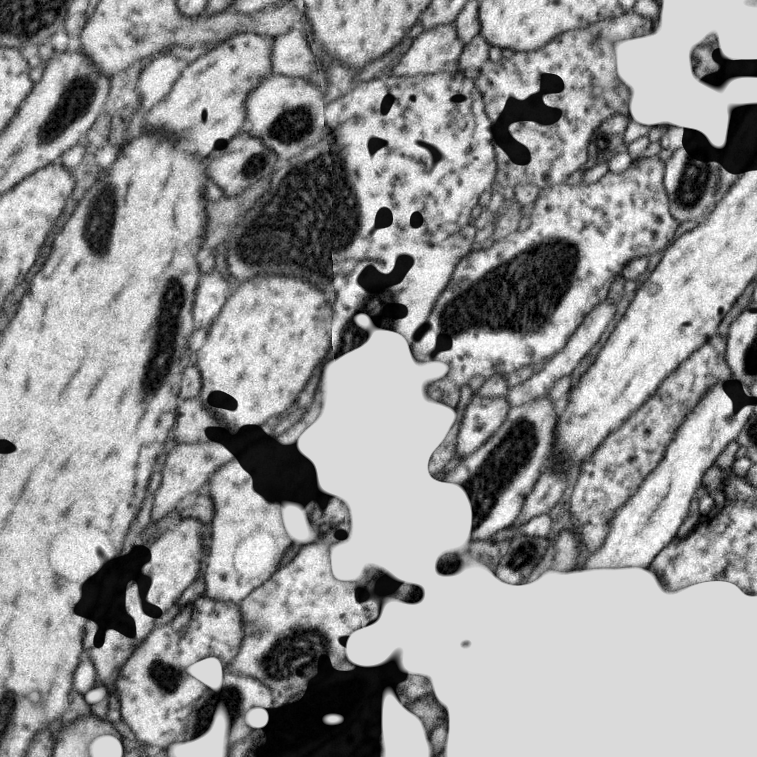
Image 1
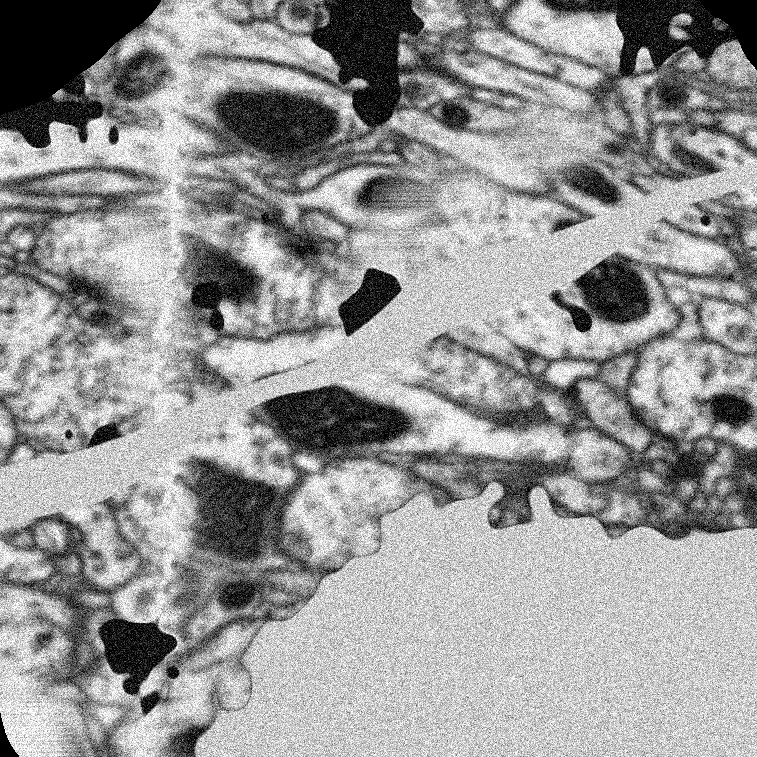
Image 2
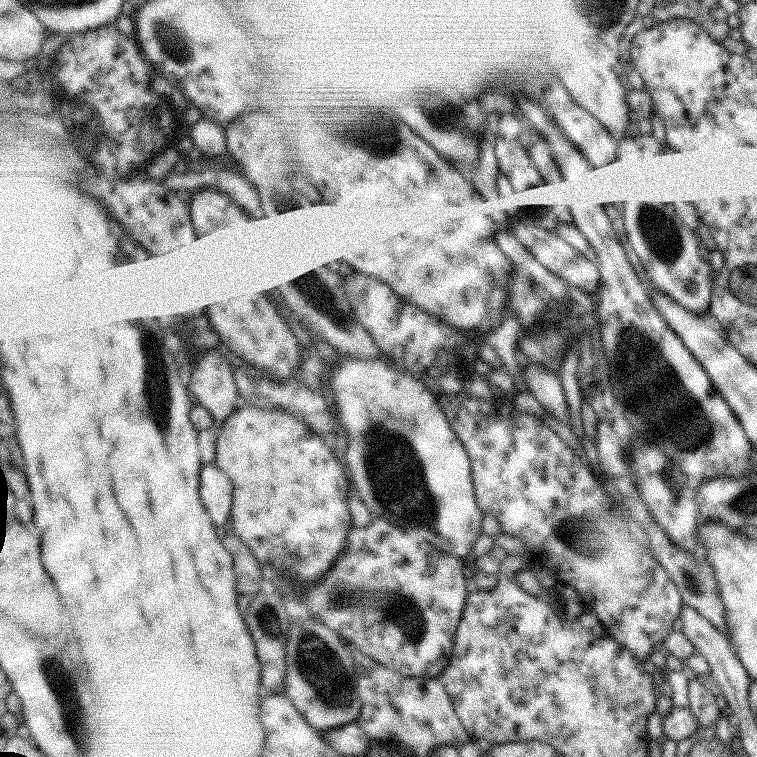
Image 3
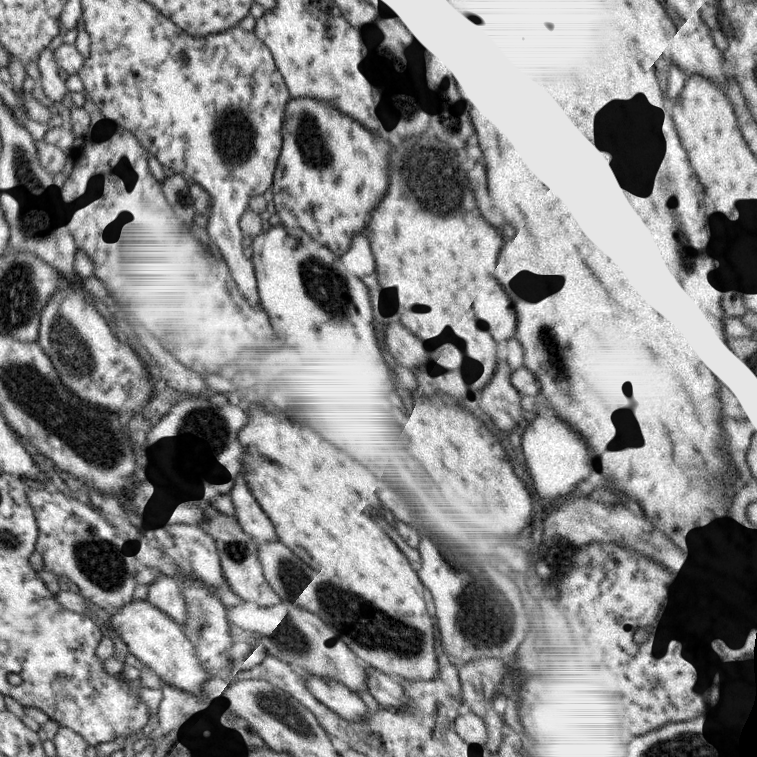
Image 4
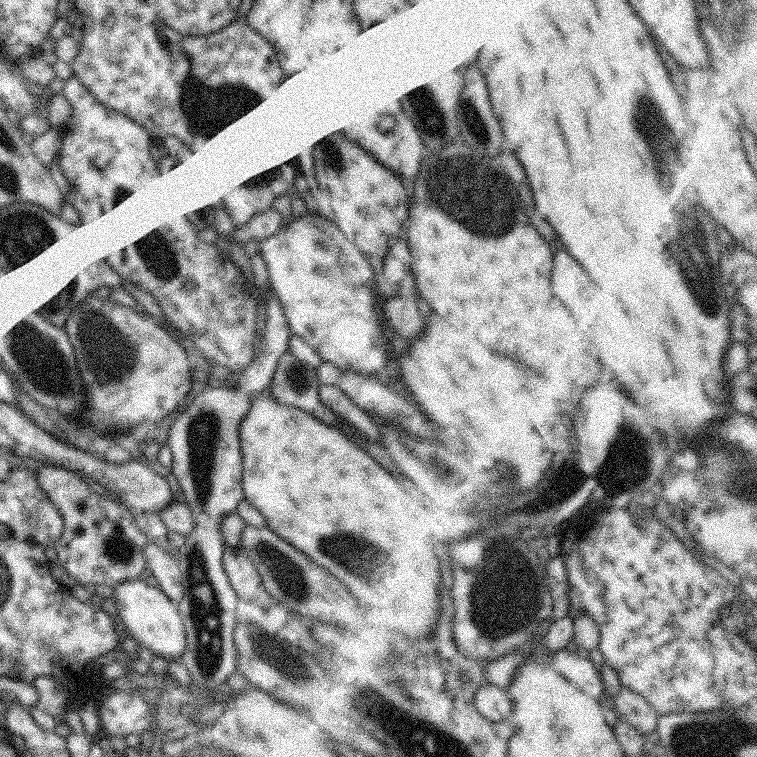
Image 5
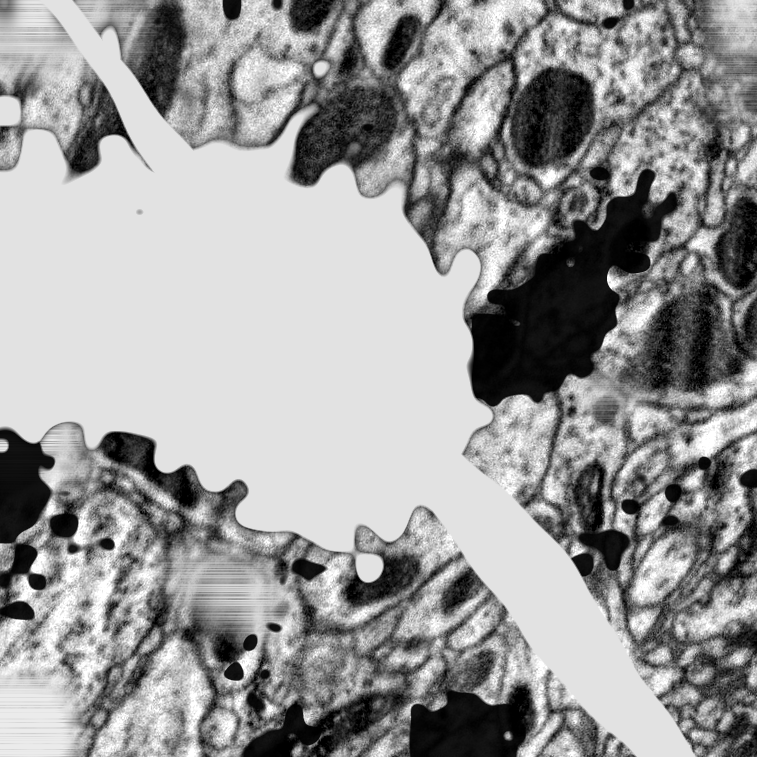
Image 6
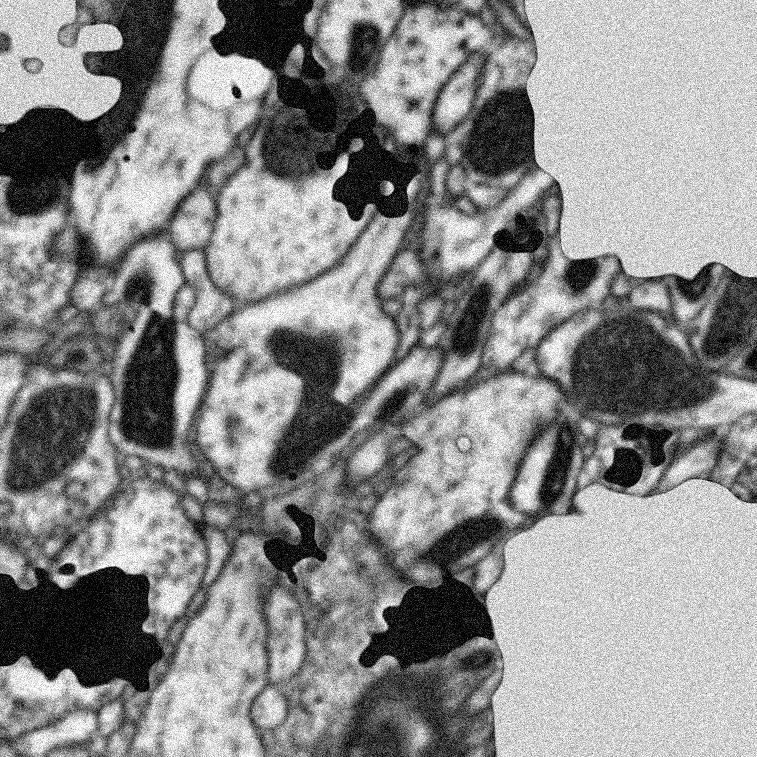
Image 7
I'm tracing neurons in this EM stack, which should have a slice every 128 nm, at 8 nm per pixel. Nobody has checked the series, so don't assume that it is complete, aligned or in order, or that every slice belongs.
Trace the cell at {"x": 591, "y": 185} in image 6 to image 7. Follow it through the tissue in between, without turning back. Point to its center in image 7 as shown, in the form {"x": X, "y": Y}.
{"x": 501, "y": 277}

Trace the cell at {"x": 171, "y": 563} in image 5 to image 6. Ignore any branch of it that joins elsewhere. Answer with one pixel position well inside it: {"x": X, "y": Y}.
{"x": 653, "y": 514}

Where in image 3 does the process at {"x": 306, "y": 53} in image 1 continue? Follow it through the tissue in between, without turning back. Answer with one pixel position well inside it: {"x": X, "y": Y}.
{"x": 353, "y": 740}

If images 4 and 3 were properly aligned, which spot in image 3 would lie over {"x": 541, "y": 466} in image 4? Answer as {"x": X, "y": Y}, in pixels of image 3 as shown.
{"x": 188, "y": 341}

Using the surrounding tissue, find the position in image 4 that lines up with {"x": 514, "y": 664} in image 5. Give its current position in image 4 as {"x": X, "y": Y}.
{"x": 487, "y": 690}

